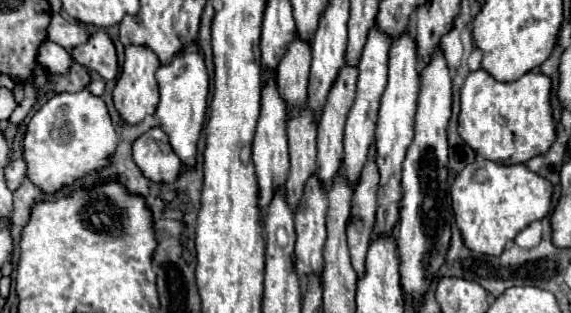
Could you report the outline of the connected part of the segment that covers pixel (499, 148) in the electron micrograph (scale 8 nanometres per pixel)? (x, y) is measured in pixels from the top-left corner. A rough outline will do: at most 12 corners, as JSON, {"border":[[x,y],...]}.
{"border":[[469,72],[459,134],[497,164],[555,142],[551,78]]}

